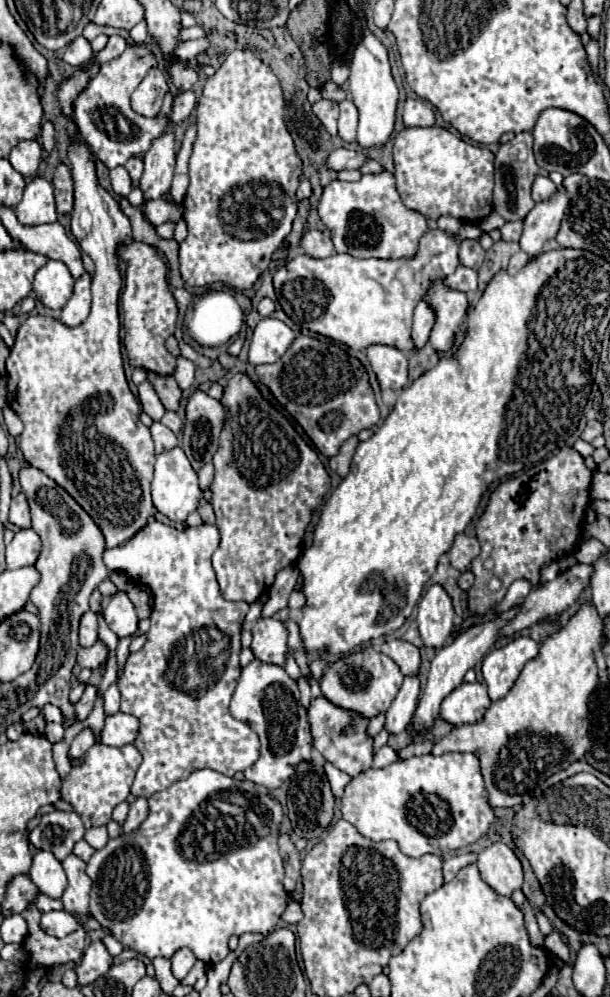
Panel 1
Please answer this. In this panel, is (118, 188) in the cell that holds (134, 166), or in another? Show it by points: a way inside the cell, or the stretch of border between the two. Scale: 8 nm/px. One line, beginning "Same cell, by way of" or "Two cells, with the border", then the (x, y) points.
Two cells, with the border (124, 165), (124, 167), (127, 169), (127, 172), (130, 174), (132, 189)

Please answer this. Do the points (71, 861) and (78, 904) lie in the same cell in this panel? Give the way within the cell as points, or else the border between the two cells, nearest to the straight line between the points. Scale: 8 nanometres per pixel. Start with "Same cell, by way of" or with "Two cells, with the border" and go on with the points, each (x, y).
Same cell, by way of (76, 887)

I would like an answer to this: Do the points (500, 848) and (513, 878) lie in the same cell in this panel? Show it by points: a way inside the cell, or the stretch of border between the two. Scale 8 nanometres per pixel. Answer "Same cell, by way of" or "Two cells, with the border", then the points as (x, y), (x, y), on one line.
Same cell, by way of (516, 874)

